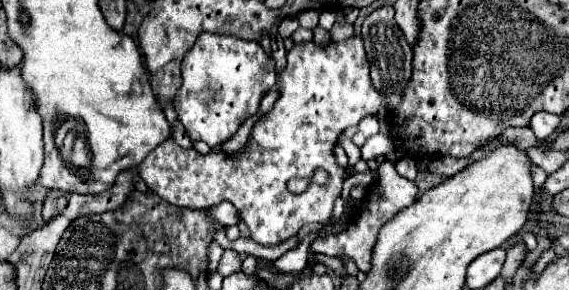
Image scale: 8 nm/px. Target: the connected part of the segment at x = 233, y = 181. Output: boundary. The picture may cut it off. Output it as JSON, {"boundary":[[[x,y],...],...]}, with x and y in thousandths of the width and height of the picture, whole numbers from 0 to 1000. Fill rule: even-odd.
{"boundary":[[[617,128],[599,148],[582,141],[575,162],[561,162],[550,141],[515,155],[515,169],[504,183],[504,224],[497,231],[497,245],[487,252],[487,293],[490,293],[490,334],[480,376],[448,424],[434,500],[420,528],[395,534],[374,521],[353,534],[339,507],[336,514],[315,507],[308,479],[297,472],[248,555],[244,569],[248,617],[269,666],[276,666],[283,686],[311,714],[360,721],[390,693],[406,693],[417,714],[420,748],[438,783],[441,824],[455,845],[494,845],[501,824],[518,817],[522,797],[536,776],[575,783],[589,686],[599,672],[599,645],[610,603],[610,590],[589,548],[592,479],[610,438],[631,431],[638,403],[663,397],[670,369],[670,328],[659,314],[649,272],[649,217],[641,197],[634,128]],[[561,576],[582,603],[582,617],[568,645],[543,631],[540,659],[525,672],[504,652],[504,624],[511,610],[547,617],[550,590]]]}

